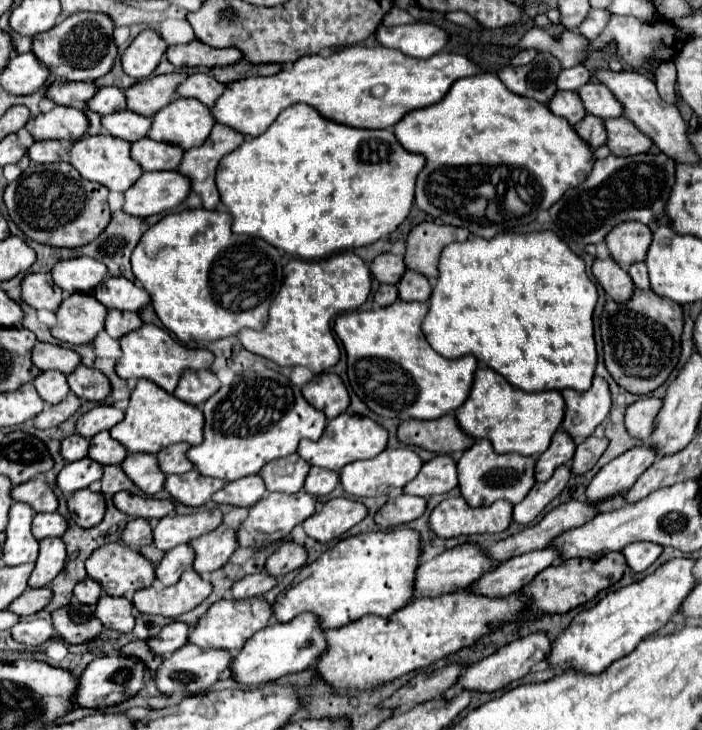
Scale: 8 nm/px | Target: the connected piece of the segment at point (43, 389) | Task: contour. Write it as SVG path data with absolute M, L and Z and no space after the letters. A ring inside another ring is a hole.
M44 371L44 373L40 373L36 377L34 385L36 385L36 391L40 393L40 397L50 405L60 403L70 393L70 387L66 383L66 375L62 375L60 371Z

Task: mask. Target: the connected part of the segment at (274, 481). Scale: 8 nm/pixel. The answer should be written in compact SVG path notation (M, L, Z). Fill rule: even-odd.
M294 453L284 459L270 461L266 467L260 469L260 475L268 491L296 493L298 489L302 489L302 483L308 471L310 471L310 465L306 465L304 459L298 453Z

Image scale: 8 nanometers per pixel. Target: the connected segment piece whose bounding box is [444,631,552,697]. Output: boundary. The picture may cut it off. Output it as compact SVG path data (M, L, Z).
M538 631L538 633L530 633L526 637L520 637L504 647L500 647L496 653L492 653L490 657L478 661L476 665L470 665L468 671L464 671L458 679L458 683L454 687L450 687L444 695L446 697L454 697L456 693L460 693L460 689L478 689L478 691L496 691L506 687L510 681L522 679L534 665L542 663L552 651L552 641L546 633Z

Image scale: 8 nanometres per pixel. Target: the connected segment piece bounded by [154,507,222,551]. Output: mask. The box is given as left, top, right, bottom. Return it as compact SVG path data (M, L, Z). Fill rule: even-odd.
M218 507L210 511L198 511L192 515L166 515L154 525L154 545L162 551L170 551L176 545L188 543L222 523L222 511Z

